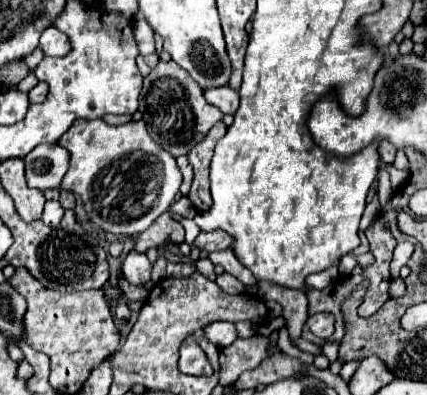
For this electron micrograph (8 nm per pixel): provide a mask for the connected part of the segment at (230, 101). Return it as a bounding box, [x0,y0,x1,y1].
[203,86,239,114]

